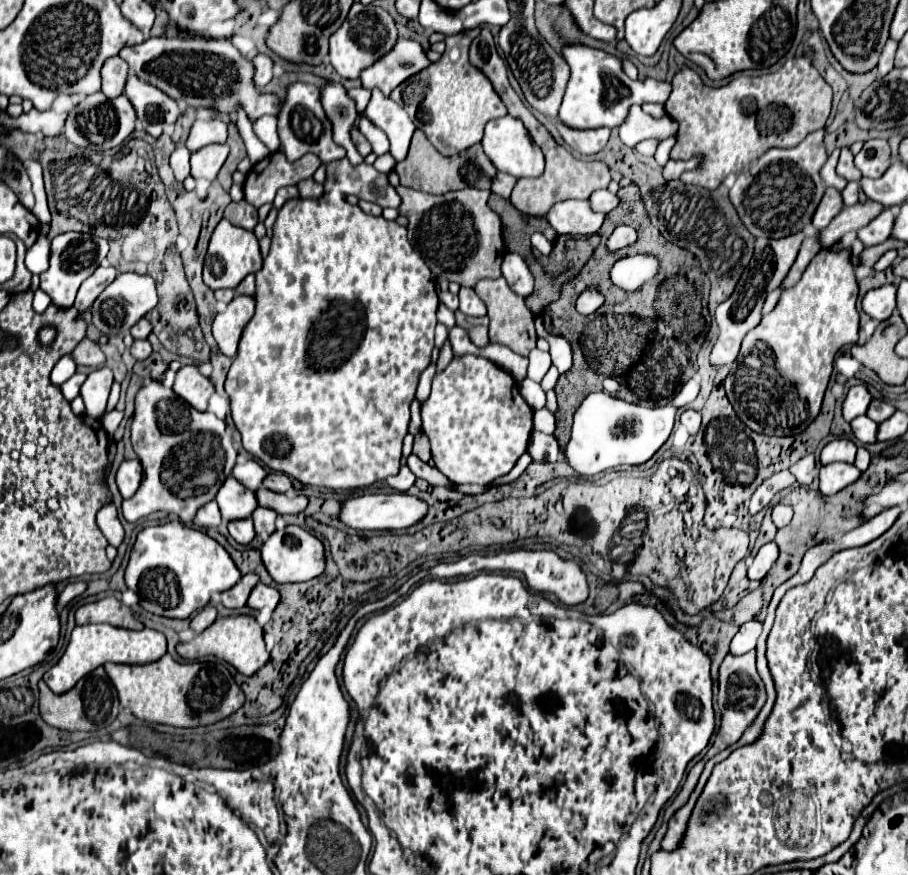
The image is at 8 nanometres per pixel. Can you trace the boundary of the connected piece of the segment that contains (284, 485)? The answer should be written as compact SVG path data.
M270 472L264 482L262 482L264 488L272 490L272 492L290 492L292 490L292 480L286 476L286 474L280 474L280 472Z

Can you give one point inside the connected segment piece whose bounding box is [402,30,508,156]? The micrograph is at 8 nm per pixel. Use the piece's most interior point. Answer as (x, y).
(458, 100)

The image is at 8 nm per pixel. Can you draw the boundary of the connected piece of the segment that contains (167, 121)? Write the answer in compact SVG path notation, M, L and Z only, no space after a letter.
M136 74L128 76L124 96L132 102L138 114L138 124L154 138L158 138L166 126L174 124L184 110L162 90L150 86L136 78Z

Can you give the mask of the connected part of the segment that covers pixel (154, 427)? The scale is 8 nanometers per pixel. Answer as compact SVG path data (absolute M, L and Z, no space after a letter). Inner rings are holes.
M156 380L146 384L136 396L132 444L142 462L144 478L138 492L122 502L128 522L164 510L176 514L184 524L192 524L196 510L210 502L224 478L230 476L238 456L226 434L224 420L210 412L198 412Z

